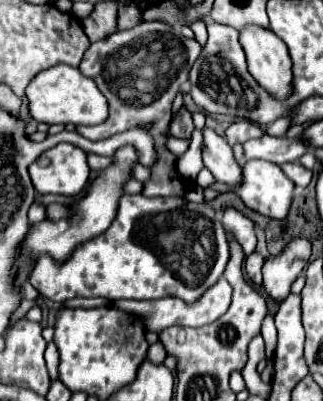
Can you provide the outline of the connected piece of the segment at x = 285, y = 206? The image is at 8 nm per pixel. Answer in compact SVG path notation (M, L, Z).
M247 160L243 164L243 182L239 182L239 185L230 186L216 182L209 188L219 192L233 192L245 202L247 208L251 208L251 210L255 210L263 216L283 220L287 216L287 210L289 210L289 204L291 204L293 186L295 184L283 174L283 170L277 164L271 164L267 160Z

